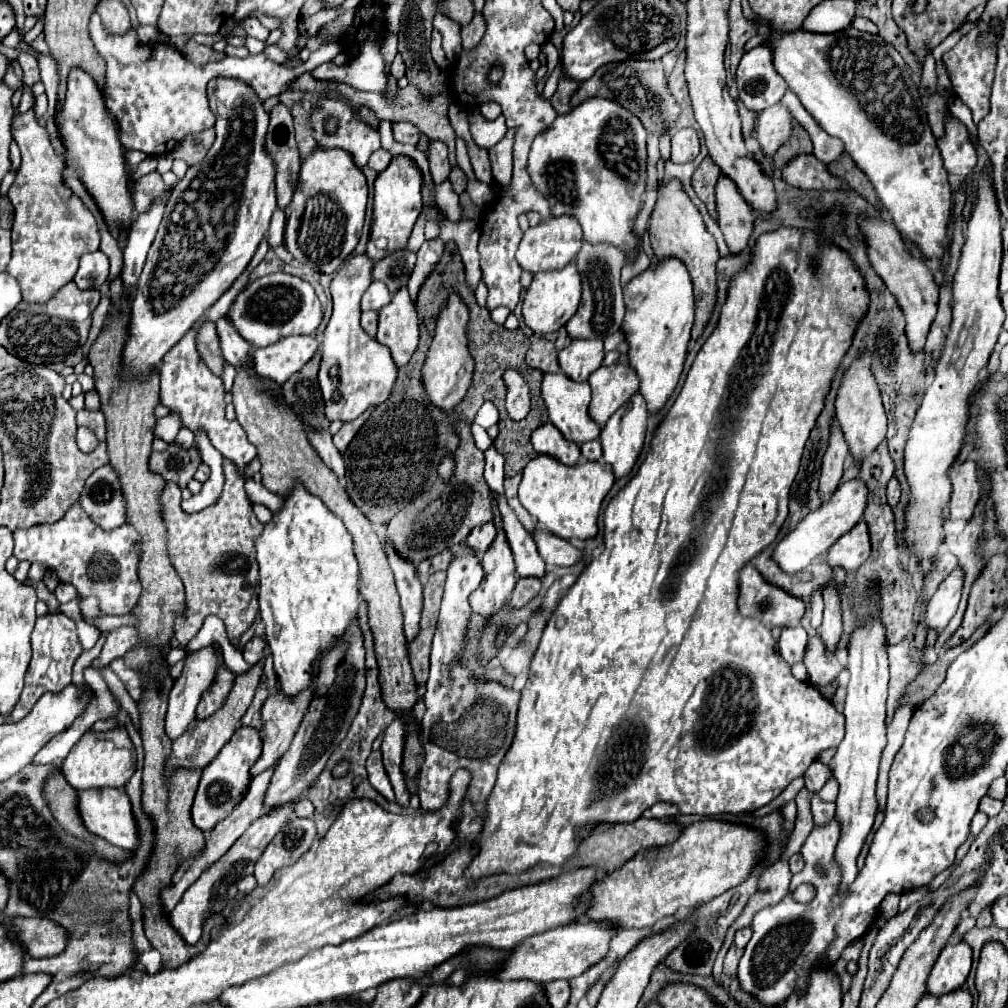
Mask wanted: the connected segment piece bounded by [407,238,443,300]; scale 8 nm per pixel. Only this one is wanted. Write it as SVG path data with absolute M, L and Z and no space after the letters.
M435 238L435 240L425 240L423 246L417 252L417 264L411 272L411 278L407 282L411 298L417 298L419 292L419 284L423 284L423 276L427 276L427 272L431 272L431 268L435 268L435 264L439 262L443 254L443 240Z

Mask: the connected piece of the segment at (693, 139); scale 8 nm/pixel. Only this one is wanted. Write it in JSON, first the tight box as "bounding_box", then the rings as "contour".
{"bounding_box":[671,128,699,162],"contour":[[[683,128],[671,138],[671,160],[693,162],[699,154],[699,137],[693,128]]]}

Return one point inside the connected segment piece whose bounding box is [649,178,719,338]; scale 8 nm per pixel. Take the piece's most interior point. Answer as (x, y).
(676, 228)

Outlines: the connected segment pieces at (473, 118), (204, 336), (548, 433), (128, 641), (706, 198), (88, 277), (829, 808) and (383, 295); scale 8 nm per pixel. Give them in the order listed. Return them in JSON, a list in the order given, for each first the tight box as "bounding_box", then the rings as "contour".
[{"bounding_box":[467,106,507,148],"contour":[[[479,106],[475,108],[469,108],[467,110],[467,118],[469,118],[469,124],[471,124],[471,136],[473,136],[473,142],[481,148],[491,148],[495,146],[507,132],[507,124],[505,124],[505,116],[501,114],[497,120],[489,122],[481,116],[479,112]]]},{"bounding_box":[197,322,223,376],"contour":[[[203,322],[197,330],[197,352],[201,360],[209,366],[211,372],[217,372],[221,376],[223,368],[223,356],[219,356],[219,340],[215,336],[215,324],[213,322]]]},{"bounding_box":[531,422,581,466],"contour":[[[545,422],[531,434],[531,444],[537,450],[537,454],[551,454],[567,466],[577,464],[581,454],[579,446],[565,440],[563,434],[551,422]]]},{"bounding_box":[93,626,137,668],"contour":[[[119,626],[115,630],[111,630],[107,634],[107,640],[105,640],[105,646],[99,654],[99,658],[95,660],[93,668],[95,666],[109,666],[109,662],[113,658],[119,658],[119,656],[125,656],[125,652],[137,644],[137,632],[131,628],[131,626]]]},{"bounding_box":[693,156,721,218],"contour":[[[707,156],[703,162],[701,162],[701,166],[695,170],[695,174],[693,174],[693,188],[695,188],[695,192],[697,192],[697,196],[705,202],[705,206],[707,206],[707,210],[709,210],[709,214],[715,218],[717,214],[715,214],[715,192],[713,192],[713,186],[715,186],[715,182],[717,182],[717,178],[719,178],[719,174],[721,174],[721,170],[719,170],[719,166]]]},{"bounding_box":[73,250,109,288],"contour":[[[97,250],[91,254],[83,254],[81,262],[79,262],[79,270],[73,278],[73,282],[81,288],[99,288],[109,276],[109,258]]]},{"bounding_box":[811,794,835,826],"contour":[[[817,794],[811,798],[811,814],[813,814],[813,822],[815,826],[825,826],[833,820],[833,812],[835,812],[835,806],[833,804],[827,804],[823,802]]]},{"bounding_box":[361,282,391,310],"contour":[[[373,282],[367,292],[363,294],[361,308],[363,310],[381,310],[385,304],[391,302],[391,292],[383,282]]]}]

